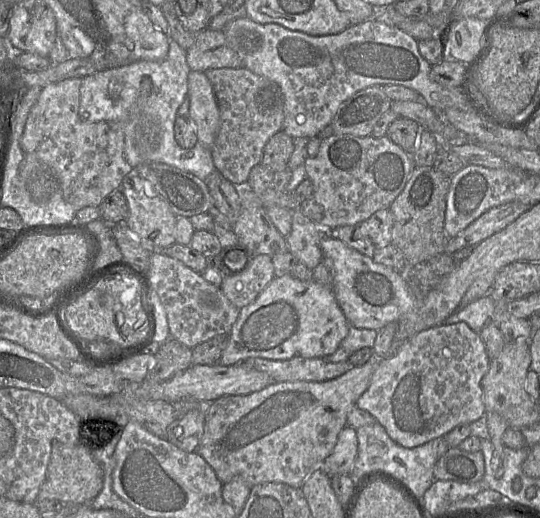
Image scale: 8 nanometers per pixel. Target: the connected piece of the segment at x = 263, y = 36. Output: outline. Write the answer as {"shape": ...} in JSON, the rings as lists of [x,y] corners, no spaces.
{"shape":[[[245,16],[229,22],[222,32],[228,45],[241,58],[244,68],[280,86],[284,96],[284,120],[281,130],[292,138],[317,137],[331,124],[345,100],[374,85],[402,85],[413,89],[423,97],[423,102],[438,113],[443,113],[449,108],[473,111],[459,86],[445,87],[431,79],[430,72],[433,66],[420,54],[418,40],[383,19],[369,19],[353,24],[337,34],[312,36],[289,30],[276,23],[257,23]]]}

